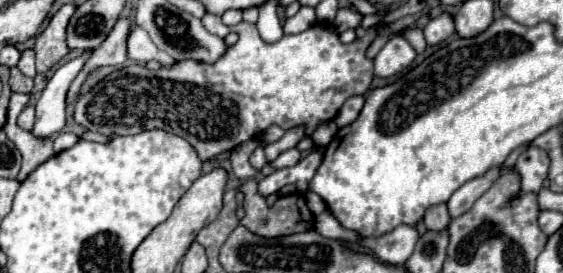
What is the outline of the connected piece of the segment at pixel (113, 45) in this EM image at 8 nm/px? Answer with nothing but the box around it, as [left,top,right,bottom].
[68,19,132,101]

